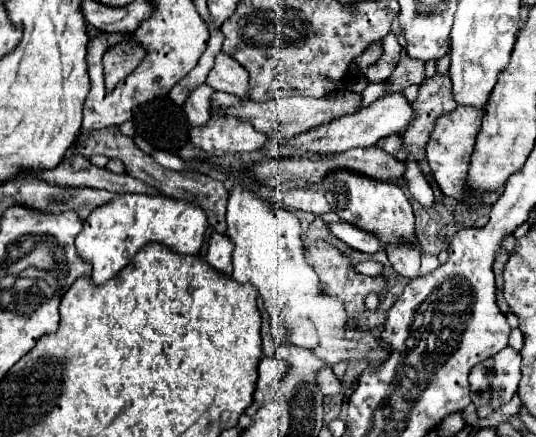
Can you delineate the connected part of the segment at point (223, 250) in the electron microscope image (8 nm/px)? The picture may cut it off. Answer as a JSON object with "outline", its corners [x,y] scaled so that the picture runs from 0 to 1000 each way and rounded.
{"outline":[[[396,535],[392,563],[388,563],[388,581],[384,581],[384,600],[403,618],[414,622],[418,632],[429,632],[429,577],[433,577],[433,558],[425,549],[425,540],[414,535]]]}

